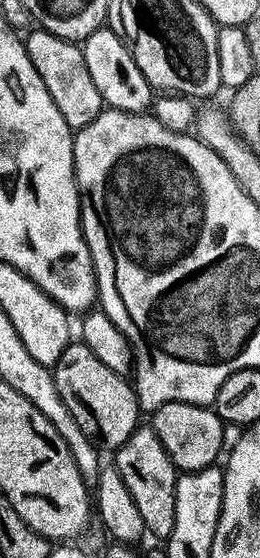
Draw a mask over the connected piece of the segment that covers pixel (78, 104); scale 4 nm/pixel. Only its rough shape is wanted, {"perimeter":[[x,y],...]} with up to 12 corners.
{"perimeter":[[42,28],[25,45],[72,131],[105,109],[82,49]]}

